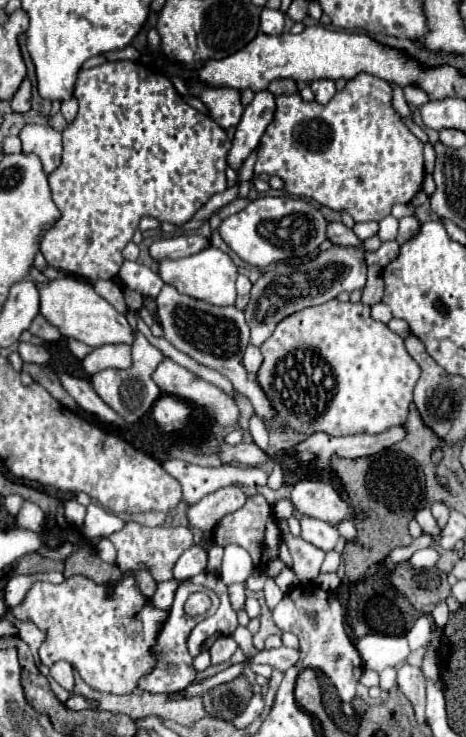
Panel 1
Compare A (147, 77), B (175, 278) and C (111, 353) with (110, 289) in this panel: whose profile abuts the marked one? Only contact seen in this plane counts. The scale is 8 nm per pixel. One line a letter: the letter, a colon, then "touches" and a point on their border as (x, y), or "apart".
A: touches (97, 279)
B: apart
C: apart

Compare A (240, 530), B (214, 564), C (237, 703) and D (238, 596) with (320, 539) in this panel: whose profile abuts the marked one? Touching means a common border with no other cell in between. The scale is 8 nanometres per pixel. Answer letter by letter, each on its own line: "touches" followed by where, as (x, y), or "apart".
A: apart
B: apart
C: apart
D: apart

